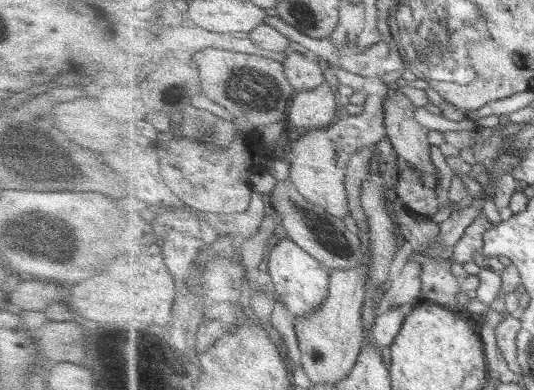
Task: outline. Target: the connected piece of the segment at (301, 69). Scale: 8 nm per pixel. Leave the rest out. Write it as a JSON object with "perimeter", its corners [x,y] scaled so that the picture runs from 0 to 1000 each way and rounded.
{"perimeter":[[[545,128],[532,162],[539,203],[556,238],[590,231],[610,210],[601,156],[579,151],[571,138]]]}

